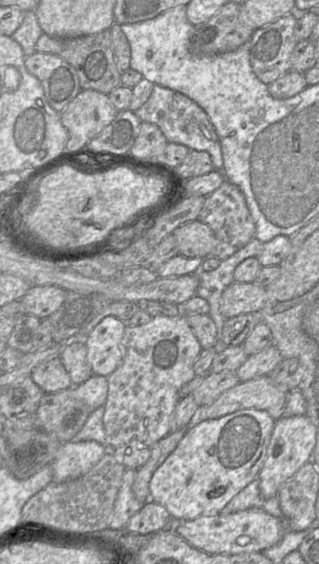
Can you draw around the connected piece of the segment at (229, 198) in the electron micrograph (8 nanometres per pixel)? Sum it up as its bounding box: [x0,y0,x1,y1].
[198,180,256,260]

